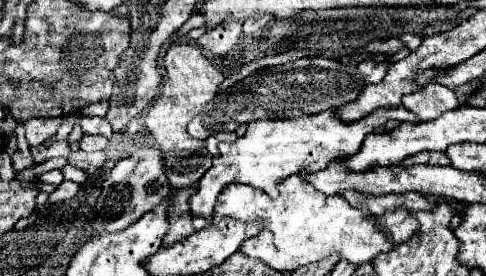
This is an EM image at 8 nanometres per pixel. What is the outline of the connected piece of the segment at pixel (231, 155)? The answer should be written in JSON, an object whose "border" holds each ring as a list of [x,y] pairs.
{"border":[[[403,106],[379,108],[379,110],[371,112],[369,116],[361,118],[357,122],[349,122],[349,124],[343,122],[335,114],[335,110],[323,110],[323,112],[317,112],[315,116],[253,120],[253,122],[249,122],[247,134],[243,138],[237,138],[235,142],[219,144],[219,158],[213,160],[213,166],[197,182],[197,188],[199,188],[197,194],[189,198],[191,216],[211,220],[217,196],[227,184],[241,182],[241,184],[247,184],[253,188],[263,188],[265,192],[275,192],[275,184],[279,180],[285,180],[287,176],[299,174],[301,170],[307,170],[307,172],[323,170],[339,158],[353,156],[355,152],[359,152],[365,136],[375,132],[377,128],[385,126],[385,122],[389,122],[389,120],[419,122]]]}

